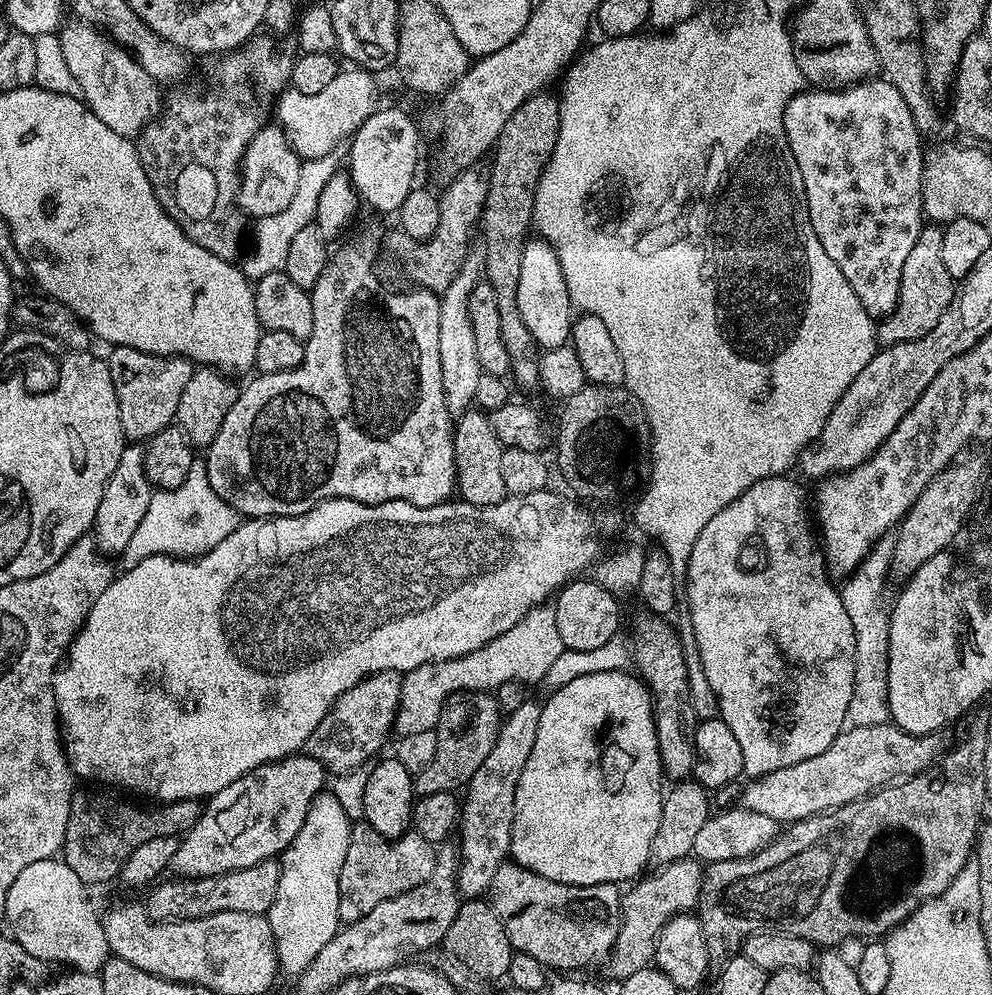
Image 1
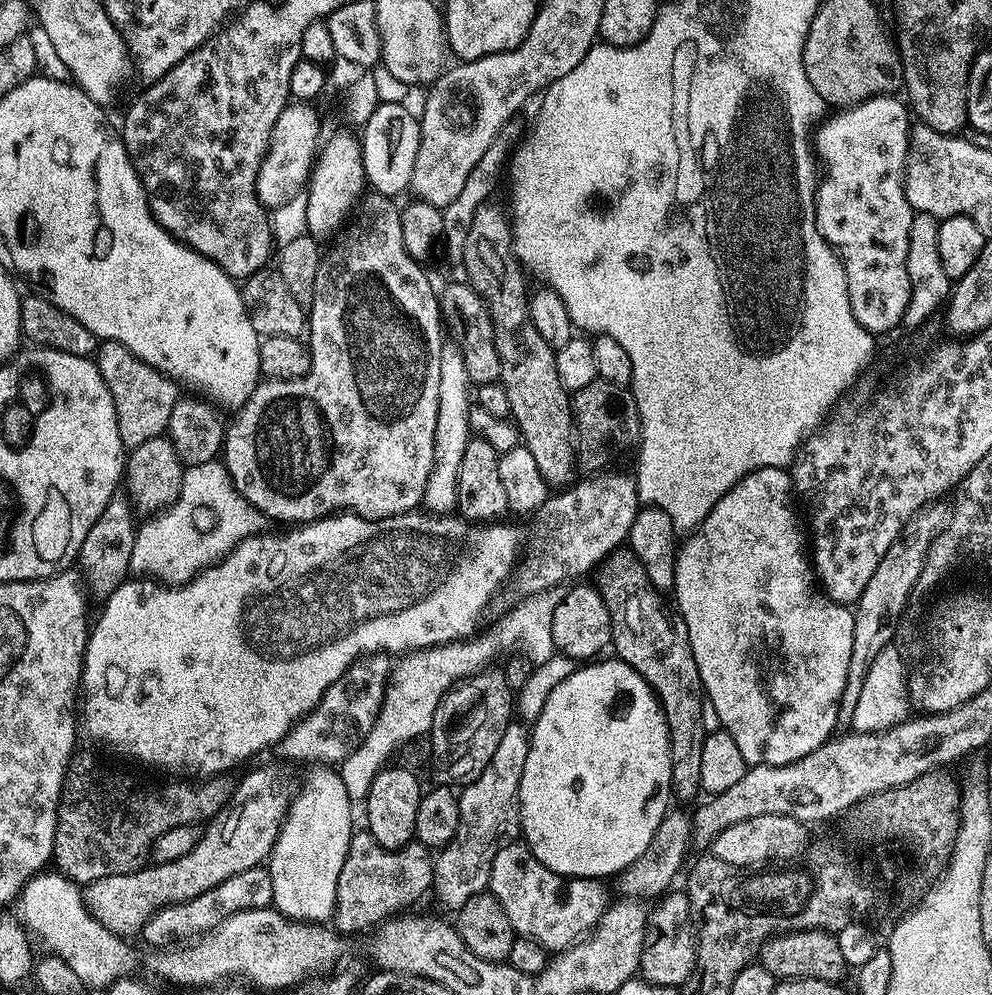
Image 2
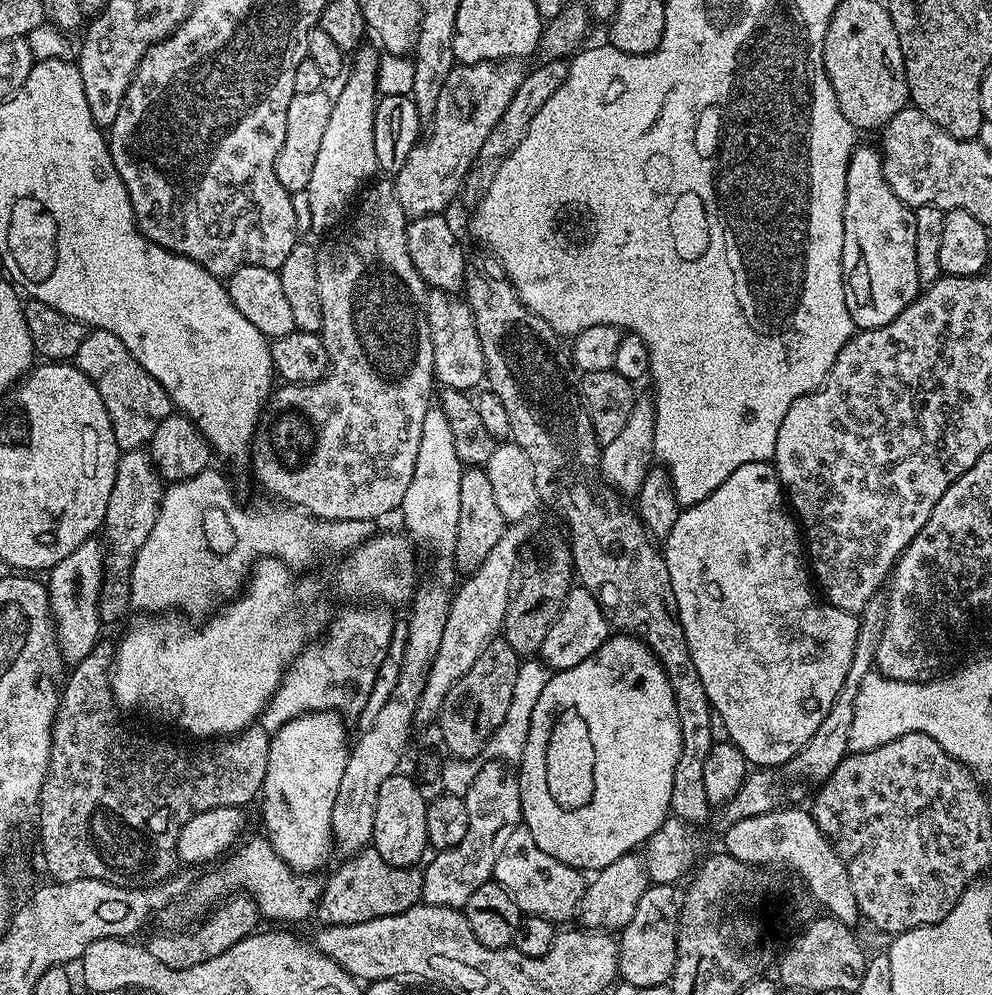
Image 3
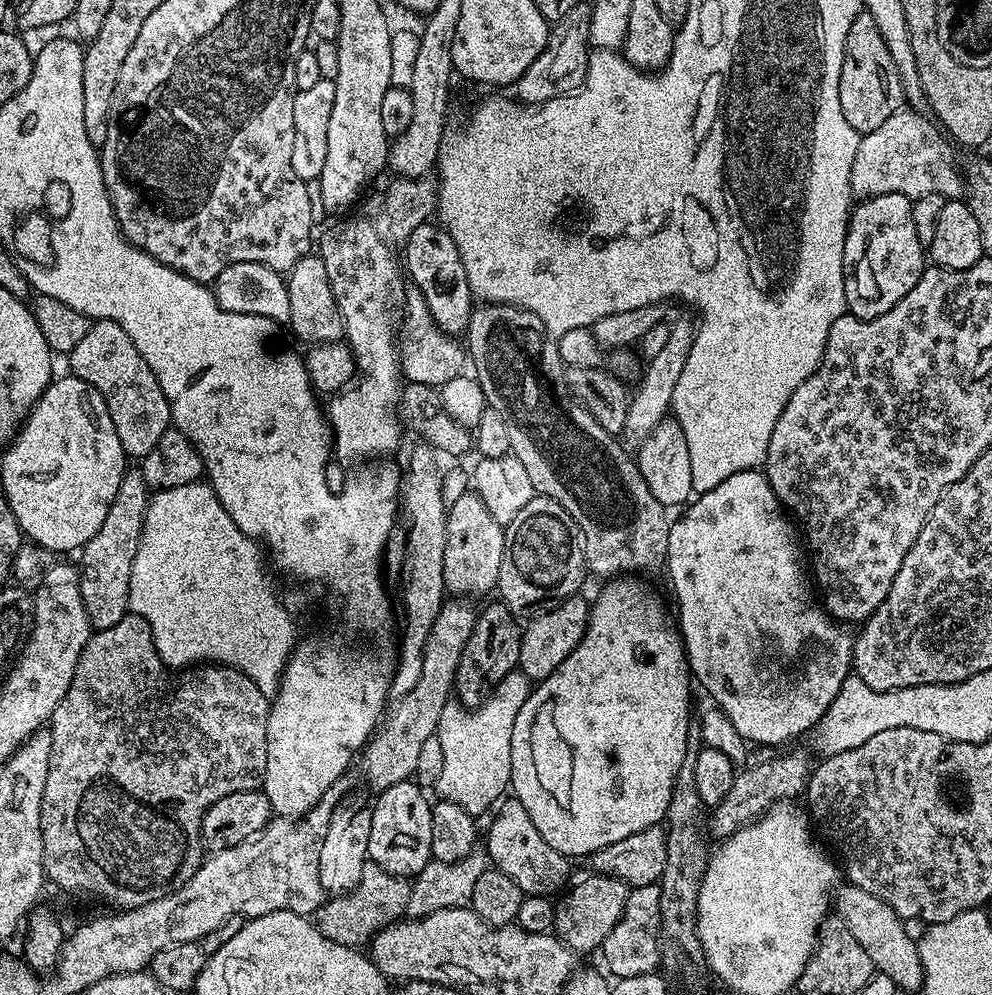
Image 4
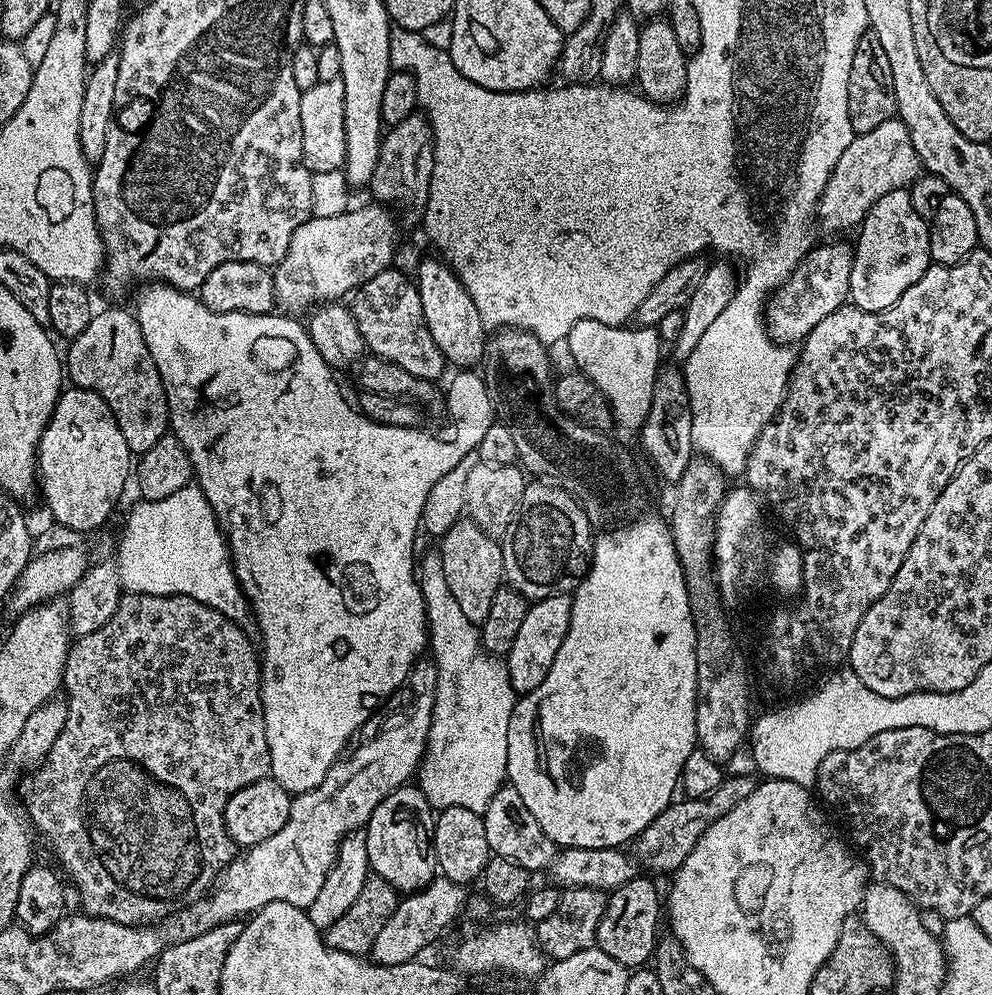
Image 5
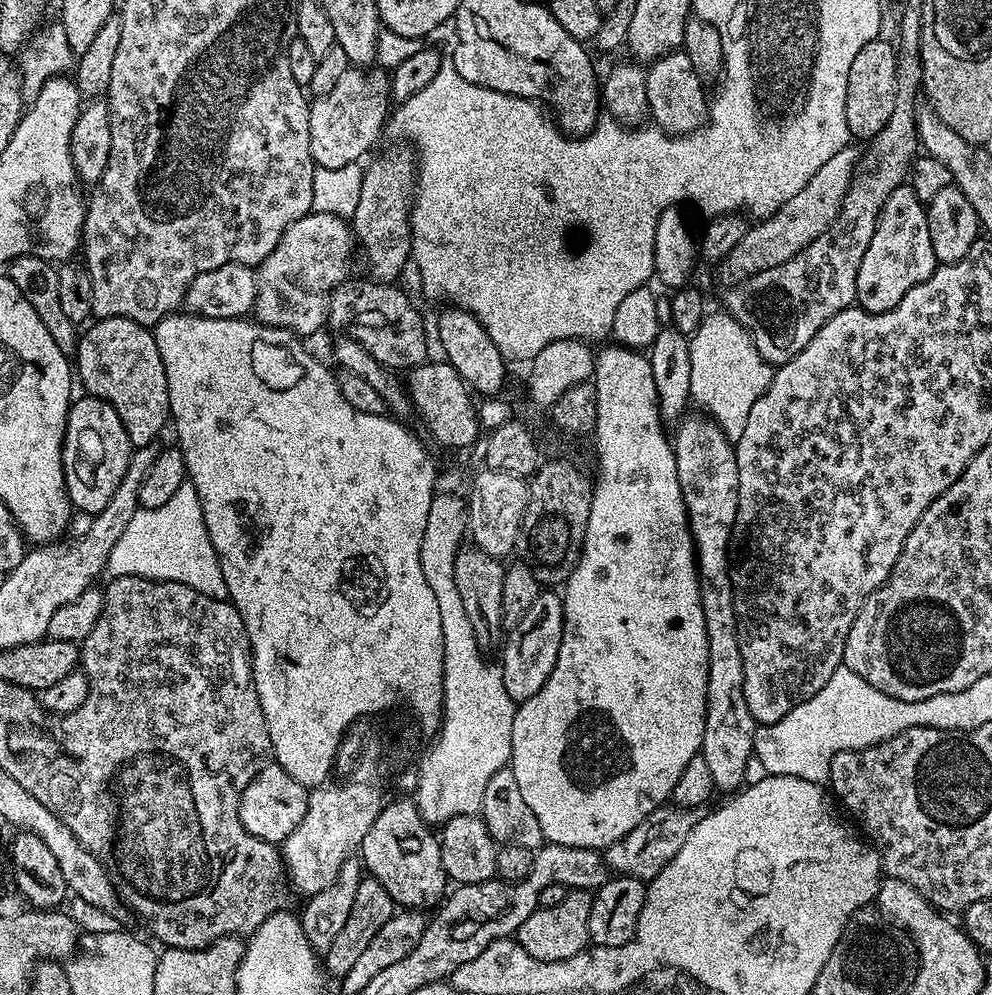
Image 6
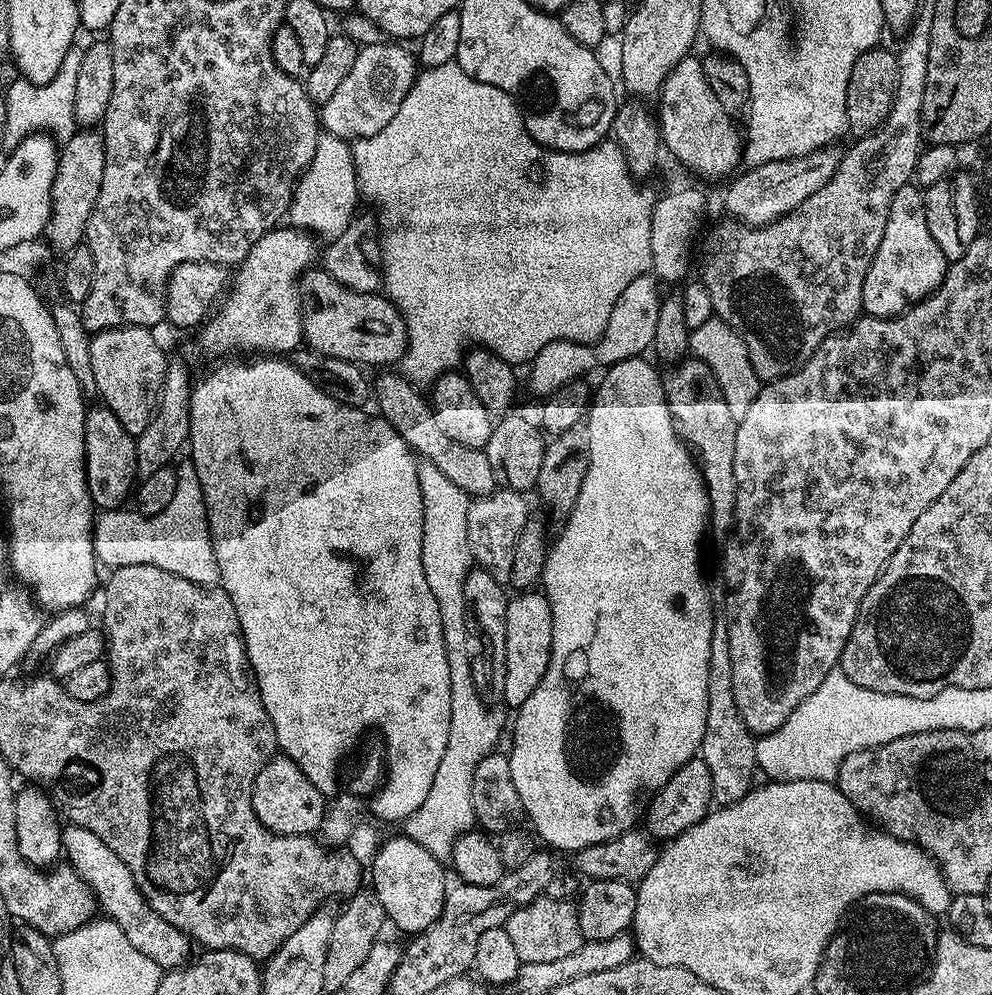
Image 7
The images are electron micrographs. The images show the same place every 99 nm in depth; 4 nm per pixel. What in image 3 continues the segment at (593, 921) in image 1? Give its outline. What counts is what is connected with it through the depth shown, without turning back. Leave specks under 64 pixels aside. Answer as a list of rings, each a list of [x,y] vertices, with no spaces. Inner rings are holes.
[[[518,827],[510,834],[510,838],[506,838],[506,842],[500,846],[492,875],[495,883],[501,884],[506,894],[514,898],[524,916],[546,918],[560,926],[563,925],[563,920],[568,920],[571,916],[573,919],[580,911],[586,887],[585,873],[538,850],[538,842],[534,842],[528,828]]]

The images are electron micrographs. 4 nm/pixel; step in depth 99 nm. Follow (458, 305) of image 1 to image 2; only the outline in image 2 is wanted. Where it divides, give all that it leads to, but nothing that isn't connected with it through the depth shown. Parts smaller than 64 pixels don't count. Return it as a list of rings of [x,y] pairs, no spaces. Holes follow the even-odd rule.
[[[445,343],[440,349],[438,366],[438,418],[434,426],[434,460],[422,499],[423,507],[429,513],[448,514],[455,509],[458,494],[458,466],[462,466],[462,450],[466,450],[470,439],[469,407],[470,381],[466,374],[466,364],[462,362],[462,356],[455,343]]]

